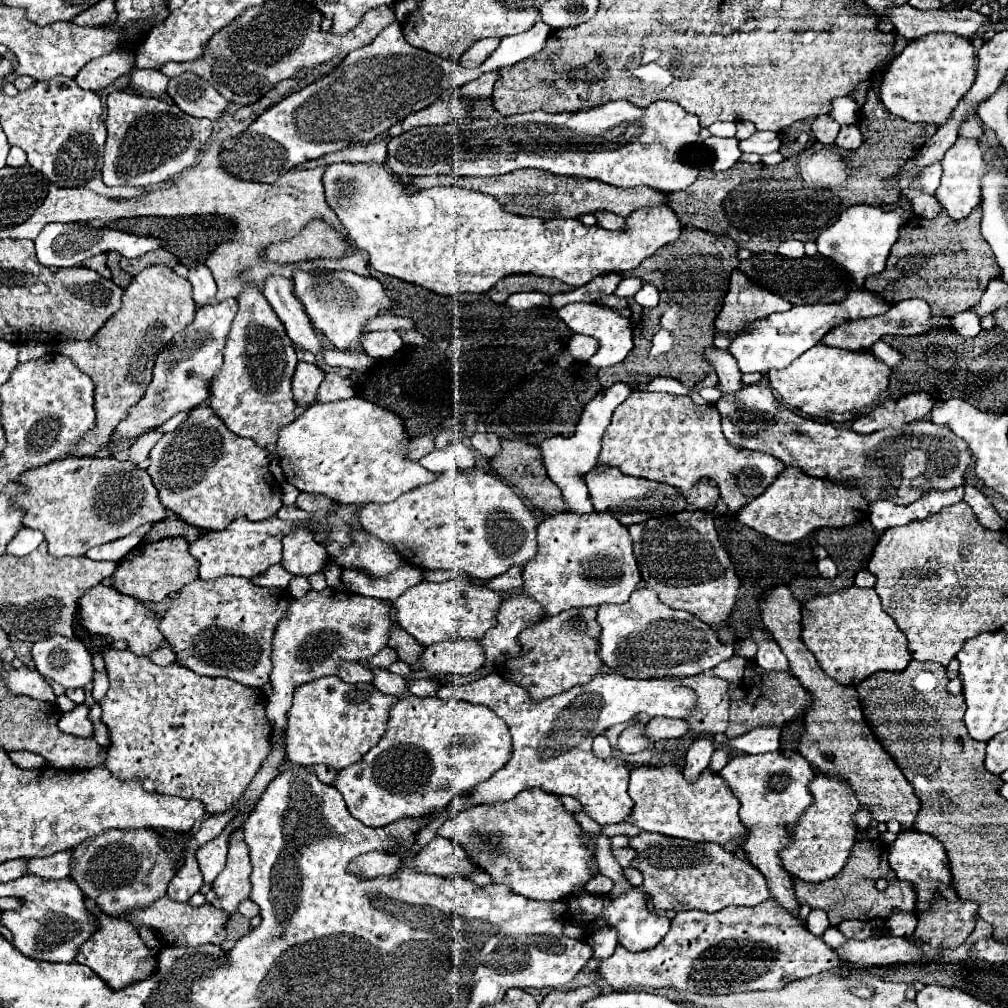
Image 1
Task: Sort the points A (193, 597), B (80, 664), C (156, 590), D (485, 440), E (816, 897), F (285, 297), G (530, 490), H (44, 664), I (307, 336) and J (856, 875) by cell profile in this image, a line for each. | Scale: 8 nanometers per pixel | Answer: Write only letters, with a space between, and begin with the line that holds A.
A
B H
C
D
E J
F I
G

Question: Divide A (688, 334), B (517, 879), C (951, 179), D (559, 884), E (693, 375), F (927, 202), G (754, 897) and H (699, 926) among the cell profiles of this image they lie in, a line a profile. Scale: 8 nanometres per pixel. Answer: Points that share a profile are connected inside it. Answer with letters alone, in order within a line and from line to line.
A E
B D
C
F
G
H

